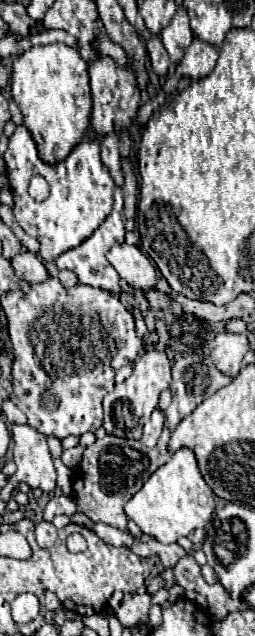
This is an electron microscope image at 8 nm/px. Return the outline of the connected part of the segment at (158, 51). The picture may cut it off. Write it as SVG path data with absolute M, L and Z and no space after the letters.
M151 38L147 42L147 54L151 62L152 70L158 74L166 75L171 68L171 60L165 50L165 46L159 42L159 38Z

